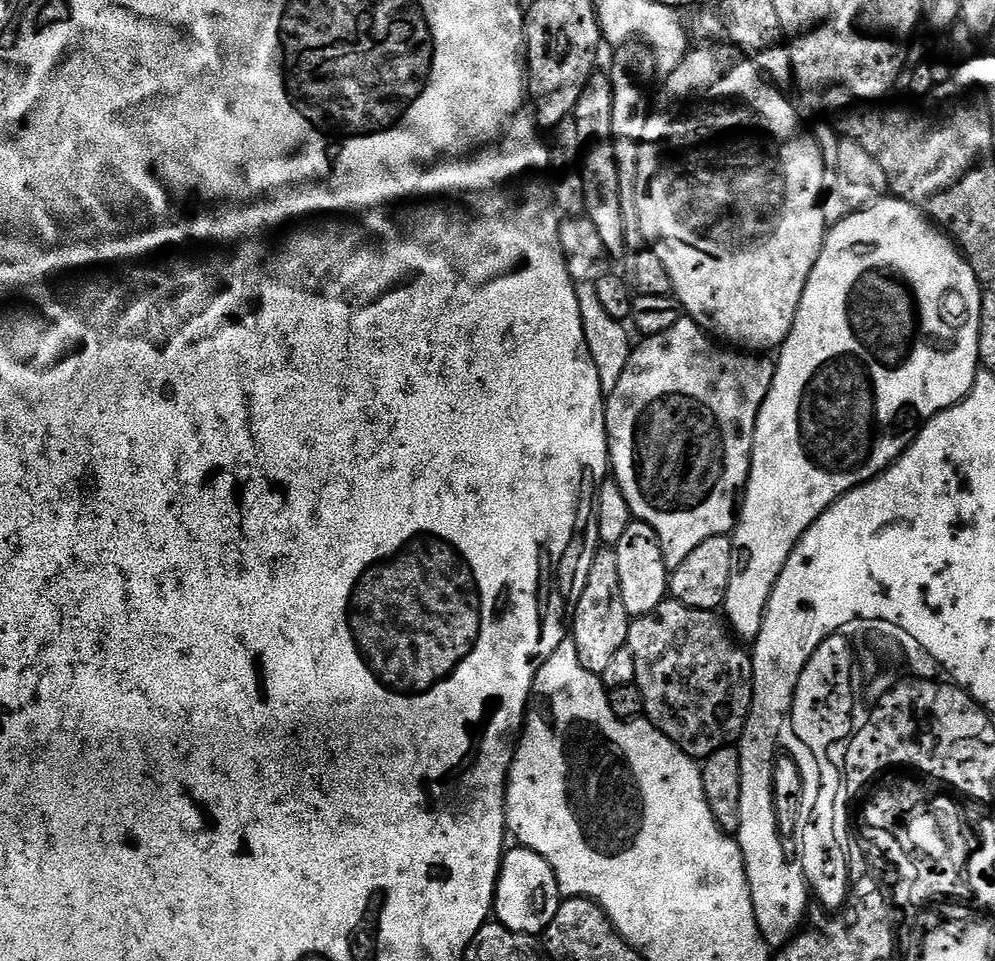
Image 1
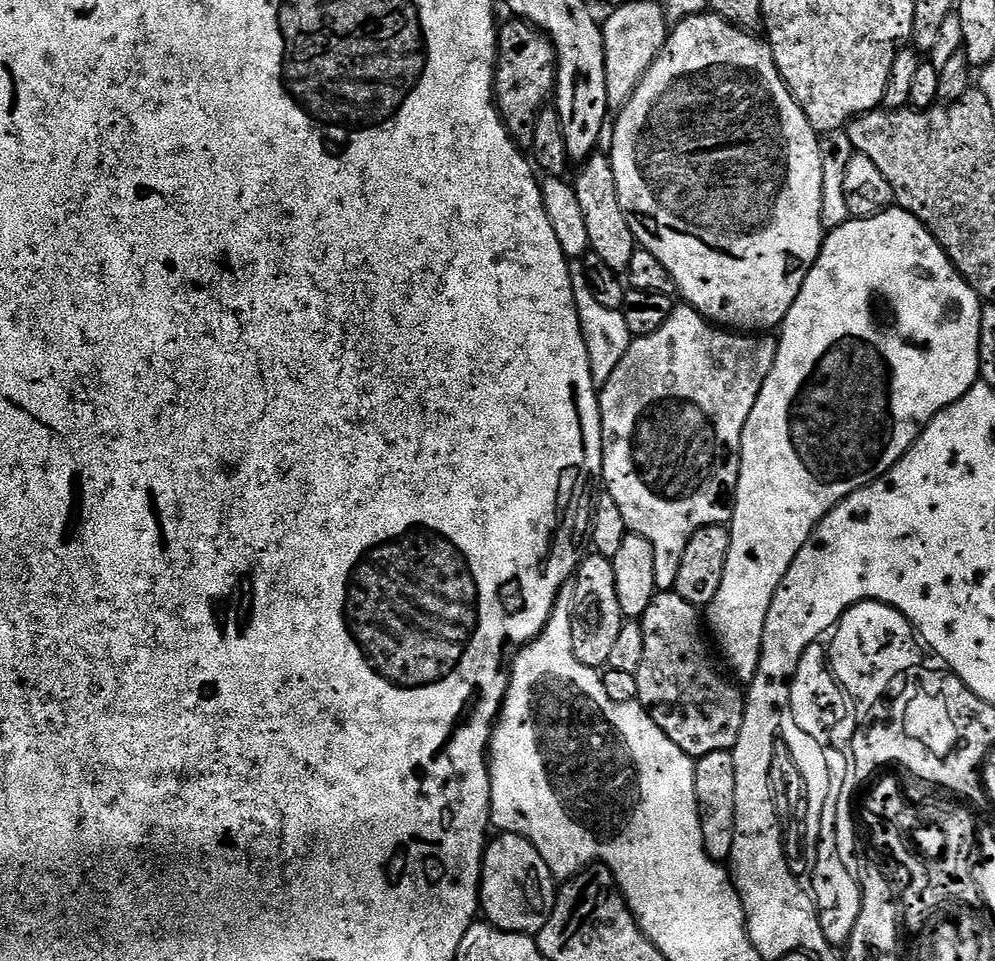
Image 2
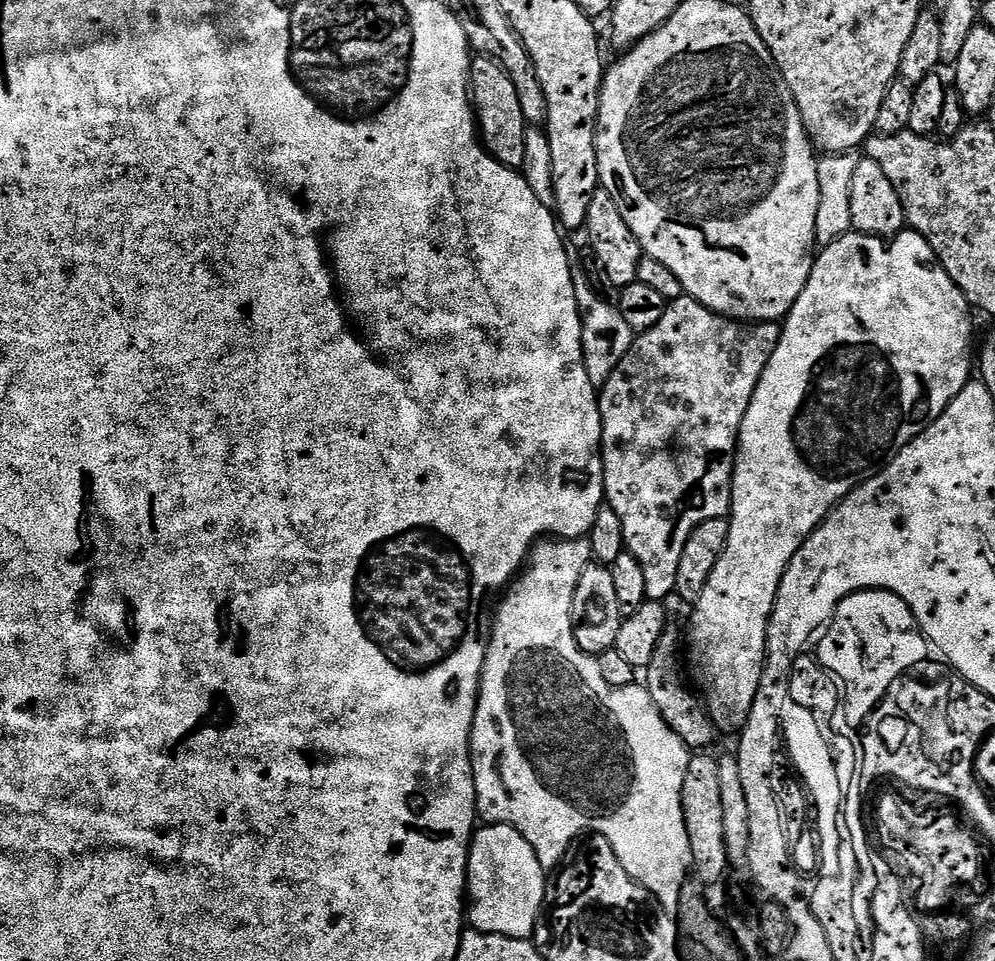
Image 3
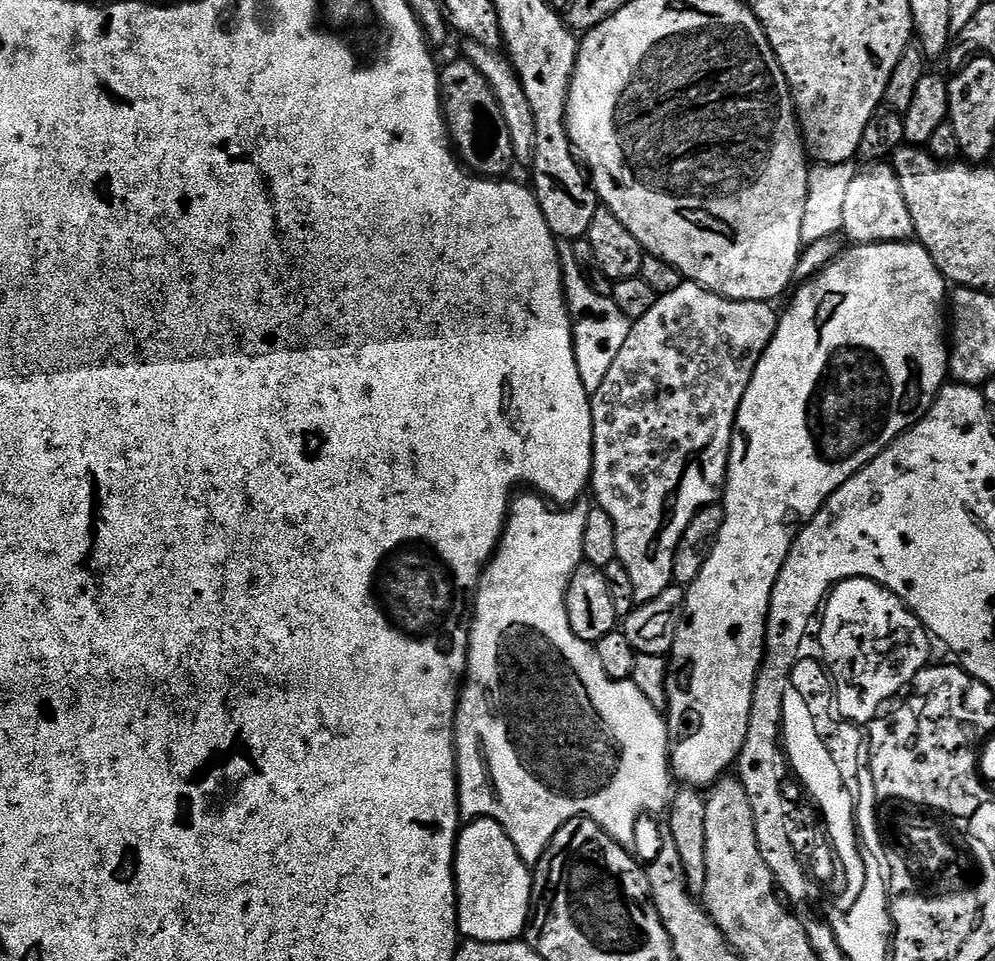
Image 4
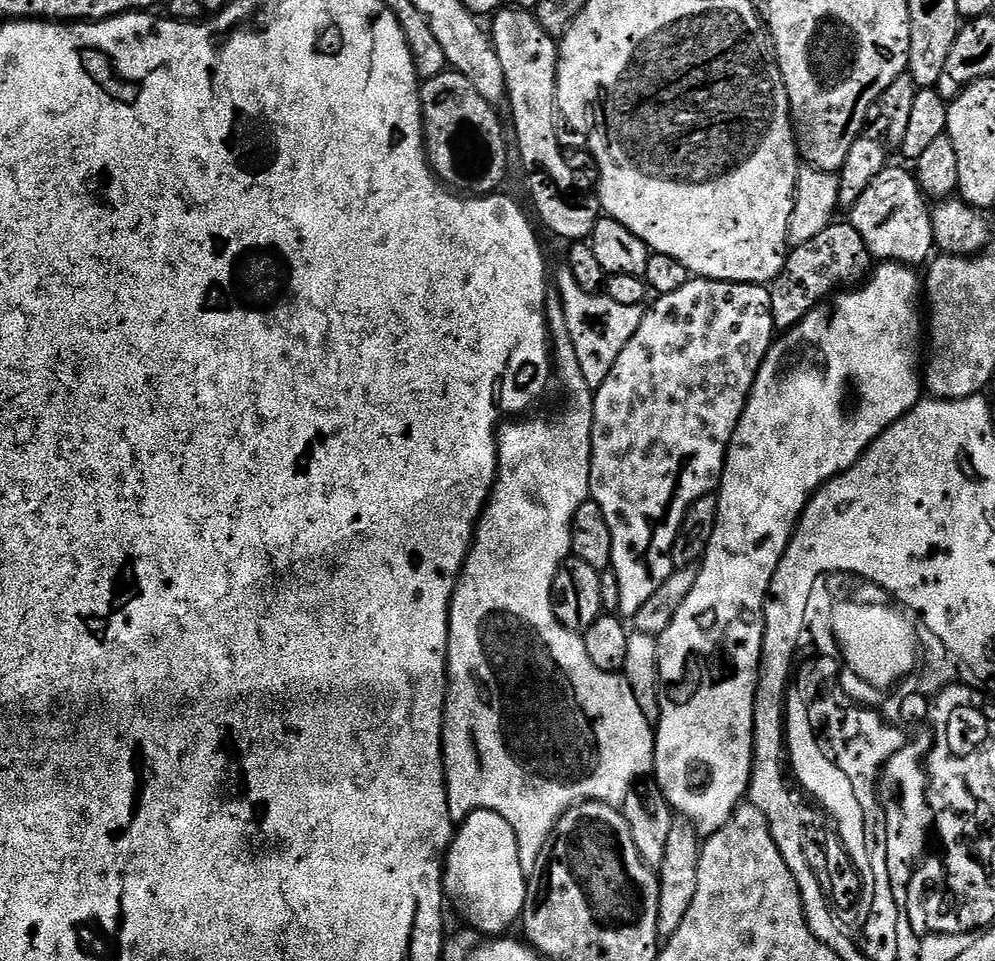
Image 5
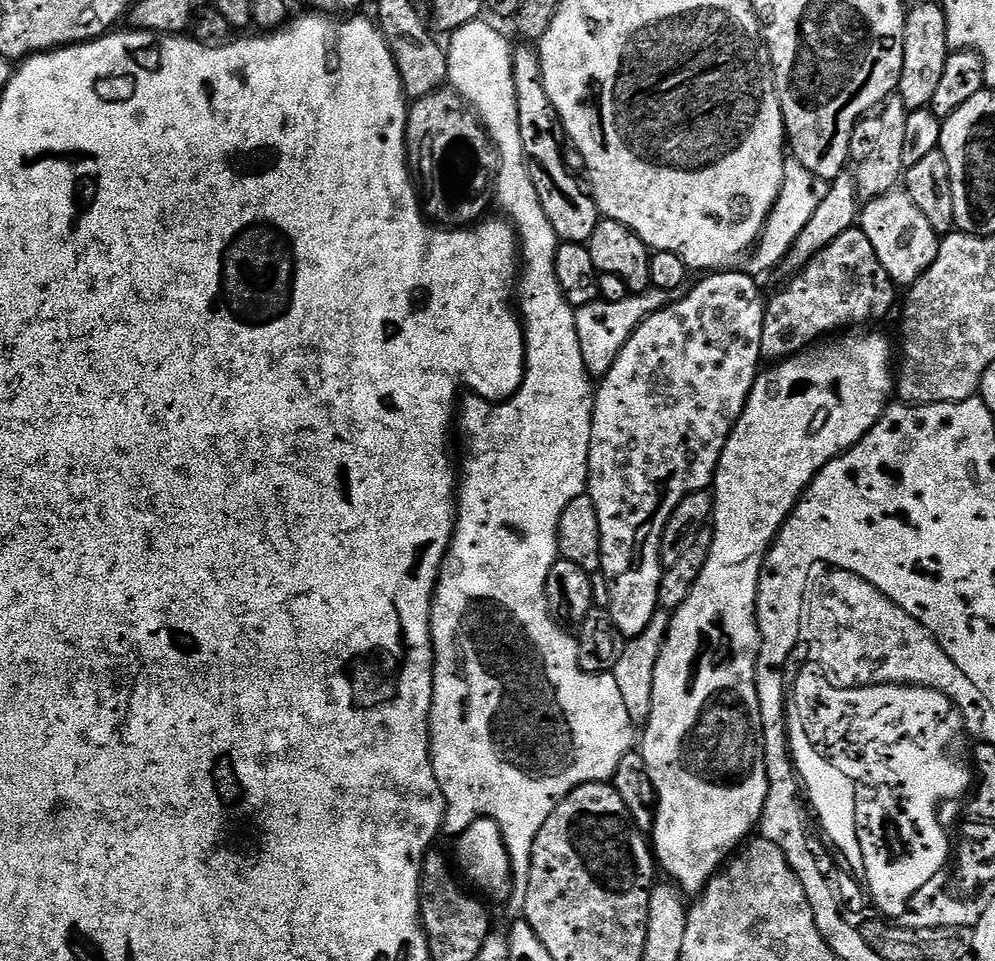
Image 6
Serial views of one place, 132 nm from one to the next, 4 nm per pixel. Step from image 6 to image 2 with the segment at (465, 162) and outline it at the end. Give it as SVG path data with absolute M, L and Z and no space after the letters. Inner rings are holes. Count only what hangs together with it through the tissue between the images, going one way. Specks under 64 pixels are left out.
M519 18L509 19L509 24L501 23L498 28L498 43L496 45L496 108L500 112L506 130L512 136L512 141L522 150L531 149L534 142L534 126L538 122L540 109L545 107L544 100L553 95L556 87L556 51L551 40L540 29Z

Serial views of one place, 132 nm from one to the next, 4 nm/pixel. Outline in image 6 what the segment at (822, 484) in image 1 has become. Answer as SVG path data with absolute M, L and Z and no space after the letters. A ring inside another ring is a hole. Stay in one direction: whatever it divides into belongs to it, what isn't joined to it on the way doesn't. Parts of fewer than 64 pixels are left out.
M844 334L831 342L813 346L800 352L797 356L790 356L787 360L779 361L775 366L769 367L772 368L769 372L764 370L757 375L754 386L748 395L748 401L745 402L742 414L732 428L732 433L728 435L728 441L722 450L720 461L716 467L714 503L710 521L712 545L708 551L706 566L702 566L702 570L698 574L698 582L694 582L694 590L690 590L690 598L686 598L686 602L682 602L682 606L671 613L668 621L668 635L665 636L664 642L660 646L660 655L656 657L650 718L642 728L642 732L644 732L644 748L642 747L644 771L648 774L648 782L651 784L654 793L654 823L650 833L650 844L654 849L655 863L659 865L662 872L668 875L665 877L684 894L689 894L688 892L699 894L704 891L706 885L724 867L729 857L753 835L754 829L760 823L760 815L764 812L770 772L758 759L758 724L754 719L754 713L758 709L756 659L760 653L760 631L756 625L756 595L758 594L760 571L764 565L766 554L772 549L772 542L780 533L780 527L787 522L788 515L796 508L796 503L800 501L808 483L830 461L838 458L846 450L853 448L880 421L884 409L888 407L894 396L893 345L891 348L884 336L856 335L860 334Z

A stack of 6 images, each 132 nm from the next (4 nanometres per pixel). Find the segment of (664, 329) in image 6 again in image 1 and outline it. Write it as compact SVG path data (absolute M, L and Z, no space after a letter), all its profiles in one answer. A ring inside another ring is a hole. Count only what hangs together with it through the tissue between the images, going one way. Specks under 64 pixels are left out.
M687 318L680 319L668 330L643 337L640 342L640 345L637 343L633 347L618 384L606 396L604 417L608 427L608 458L611 475L618 482L622 494L626 494L626 502L630 506L633 517L646 522L646 526L654 526L654 534L658 534L664 561L671 570L682 566L682 561L697 546L702 546L702 542L706 542L706 538L726 536L735 529L738 505L744 499L744 491L748 485L748 475L752 465L754 430L758 422L758 414L762 410L762 402L766 402L766 394L770 394L770 386L774 382L776 360L768 354L749 354L744 350L733 350L728 346L721 346L704 329L699 328L694 321Z

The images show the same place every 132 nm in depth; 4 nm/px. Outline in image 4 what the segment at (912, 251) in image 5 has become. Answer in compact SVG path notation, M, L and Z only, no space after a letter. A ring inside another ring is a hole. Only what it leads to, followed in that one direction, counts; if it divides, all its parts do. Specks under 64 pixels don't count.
M880 162L857 171L854 182L850 182L842 222L843 235L853 245L858 244L903 244L914 236L914 222L910 210L906 210L906 198L902 198L902 186L887 163Z

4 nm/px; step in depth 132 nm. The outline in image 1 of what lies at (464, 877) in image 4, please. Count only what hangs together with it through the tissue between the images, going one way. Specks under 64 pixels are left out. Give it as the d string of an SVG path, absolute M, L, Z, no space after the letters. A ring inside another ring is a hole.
M512 846L505 851L504 860L500 863L500 877L496 883L496 903L494 916L499 923L510 930L527 936L539 937L550 926L562 897L556 881L556 871L534 850Z

